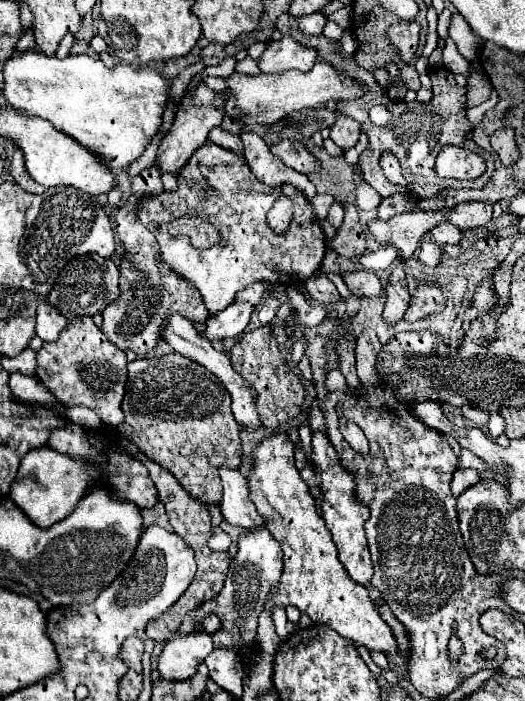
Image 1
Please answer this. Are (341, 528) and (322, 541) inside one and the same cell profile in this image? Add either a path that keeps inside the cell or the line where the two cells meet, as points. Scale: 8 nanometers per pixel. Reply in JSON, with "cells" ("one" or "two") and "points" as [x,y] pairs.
{"cells":"two","points":[[320,512],[321,517],[326,523],[326,528],[331,532],[332,542],[334,542],[337,548],[340,562],[344,565],[350,578],[357,584]]}

